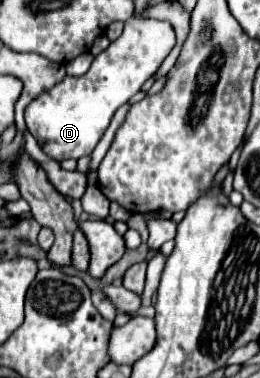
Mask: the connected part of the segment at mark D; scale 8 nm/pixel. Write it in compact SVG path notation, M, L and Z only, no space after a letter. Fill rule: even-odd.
M130 18L124 24L120 38L124 38L124 34L132 34L132 38L152 38L152 44L110 44L94 58L90 70L84 76L64 76L62 82L26 106L24 118L28 130L36 136L42 150L56 162L64 158L78 160L80 156L90 156L108 128L114 112L126 104L130 96L140 92L142 84L160 68L176 44L172 24L162 20Z

